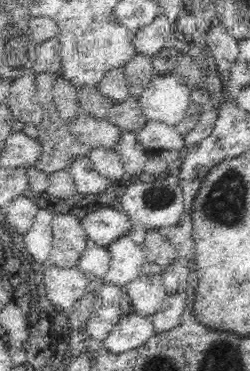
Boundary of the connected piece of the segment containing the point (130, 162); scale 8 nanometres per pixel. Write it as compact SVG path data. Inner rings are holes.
M122 130L121 136L113 148L121 157L127 179L132 179L135 176L143 176L144 172L147 150L143 148L137 136L138 132Z

